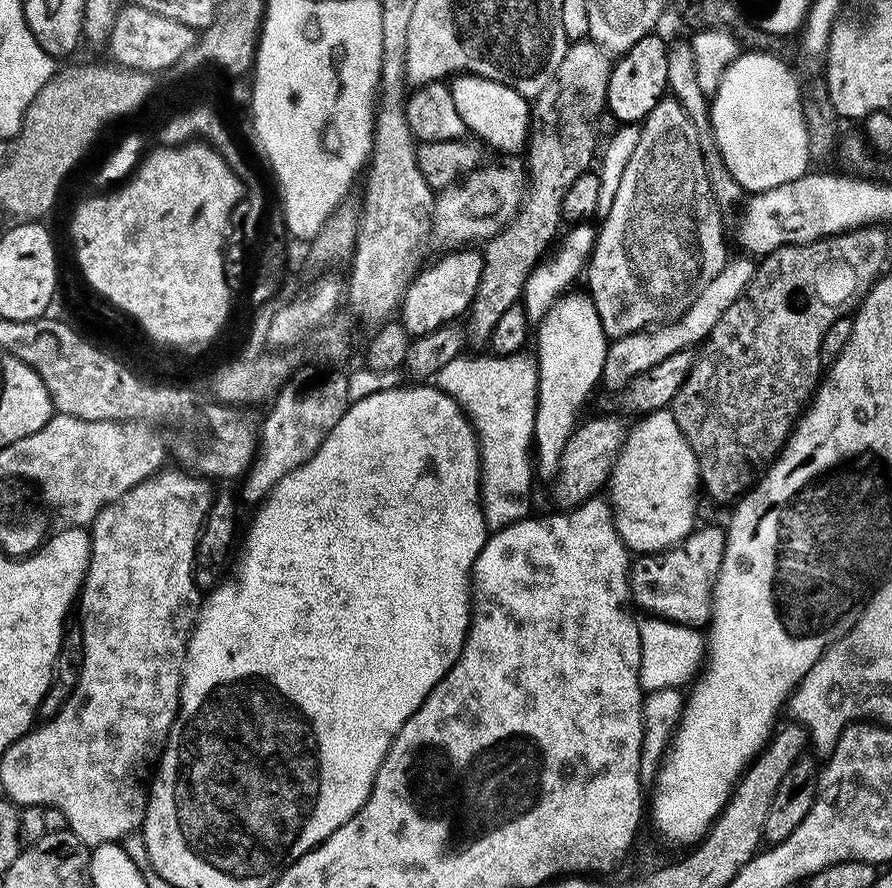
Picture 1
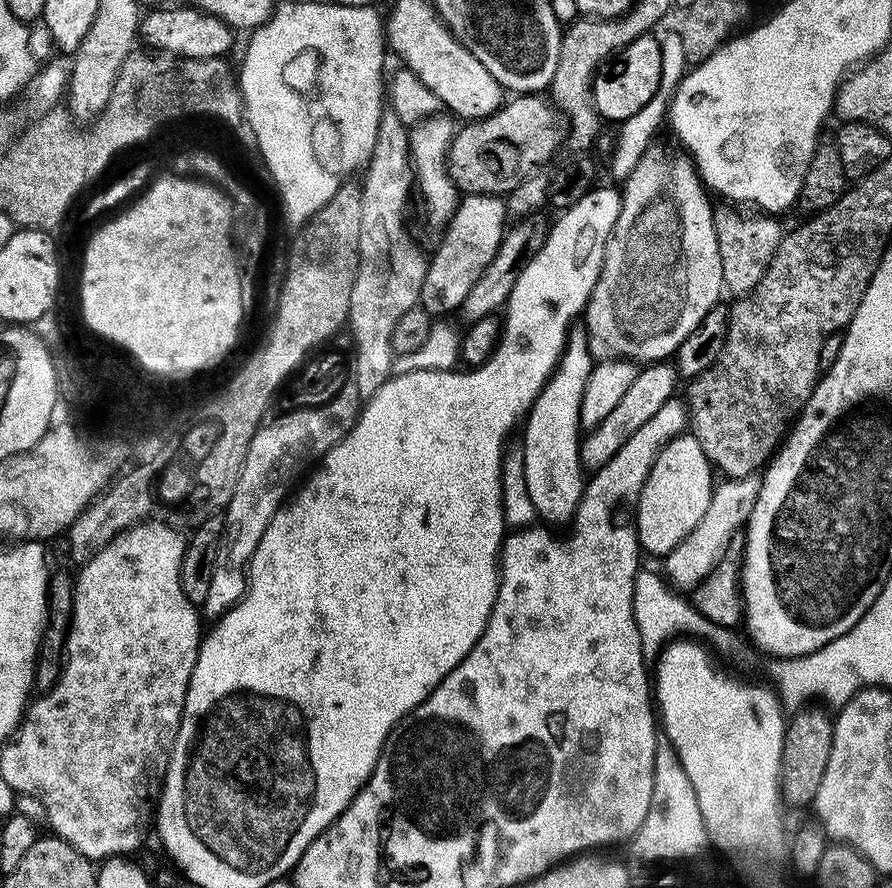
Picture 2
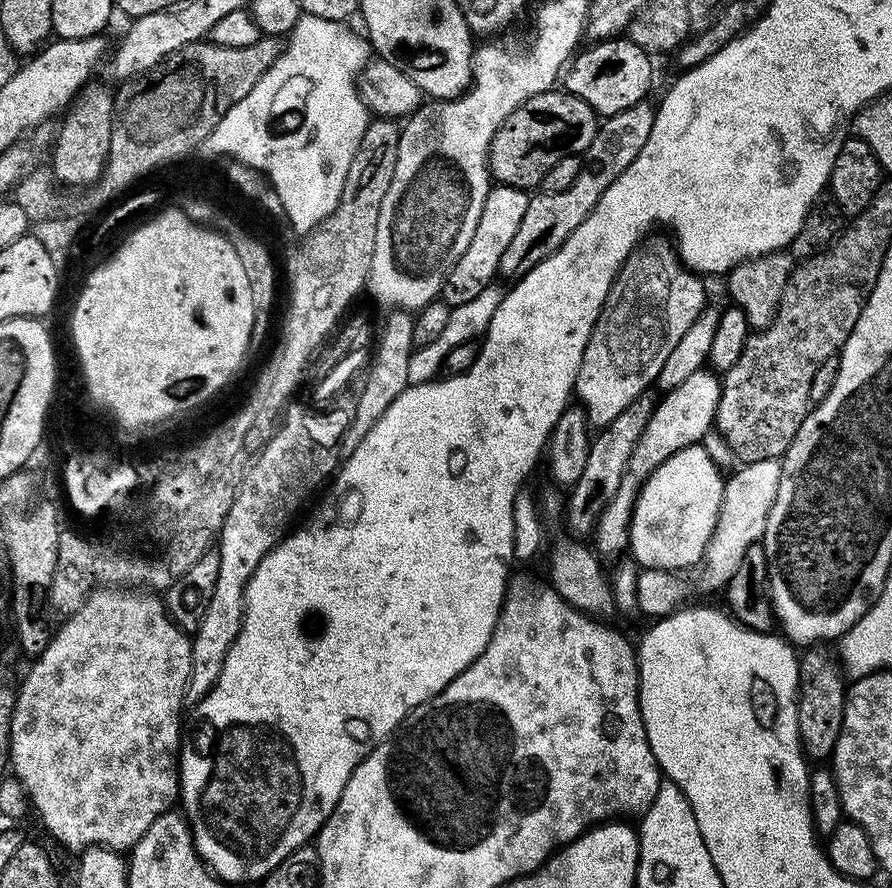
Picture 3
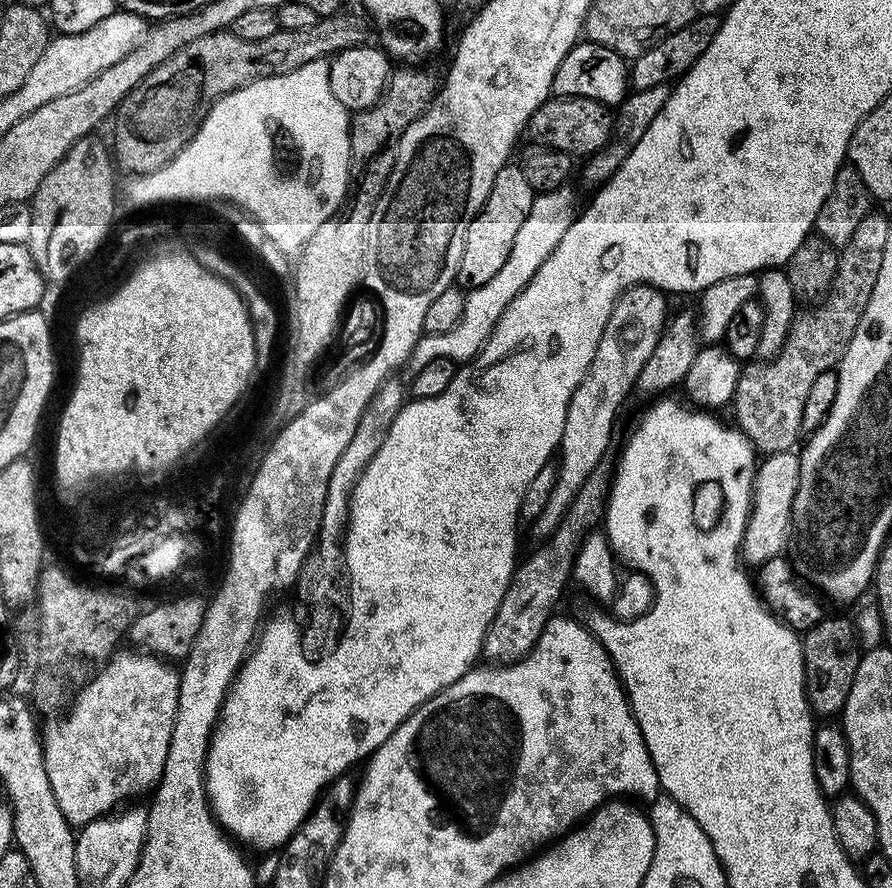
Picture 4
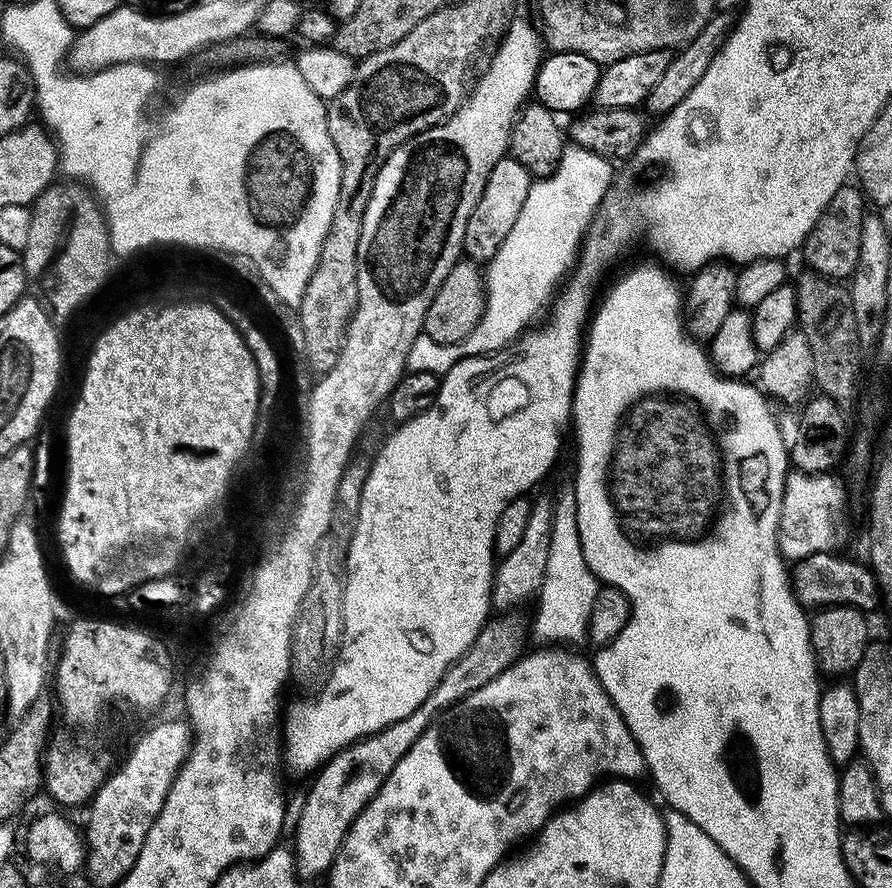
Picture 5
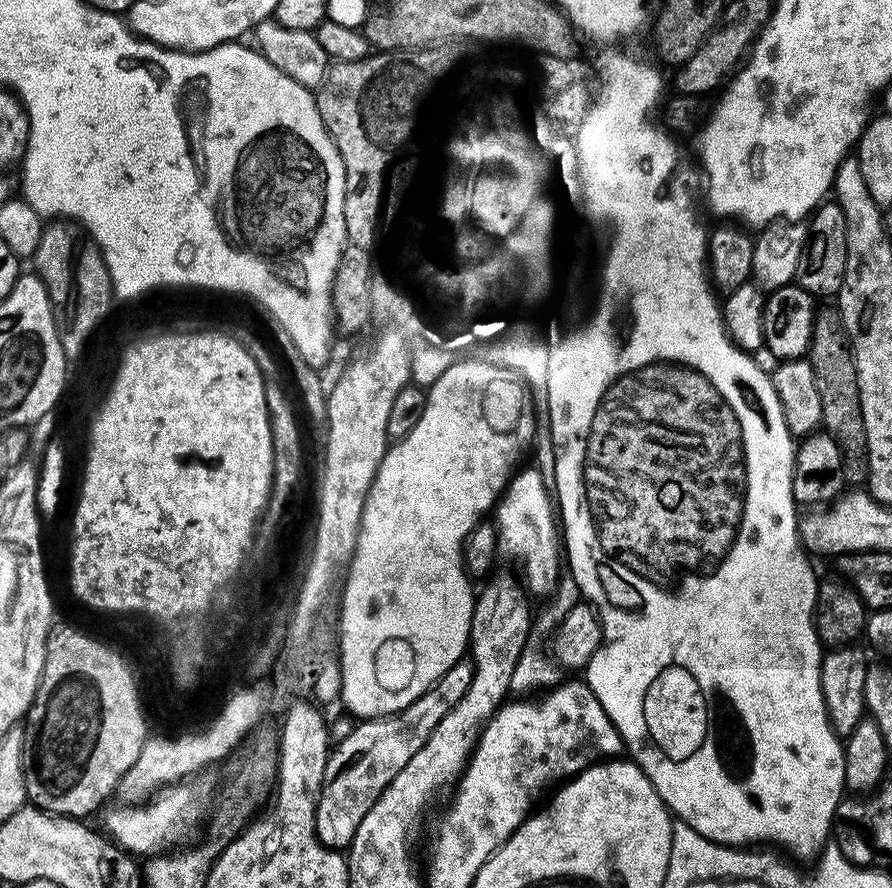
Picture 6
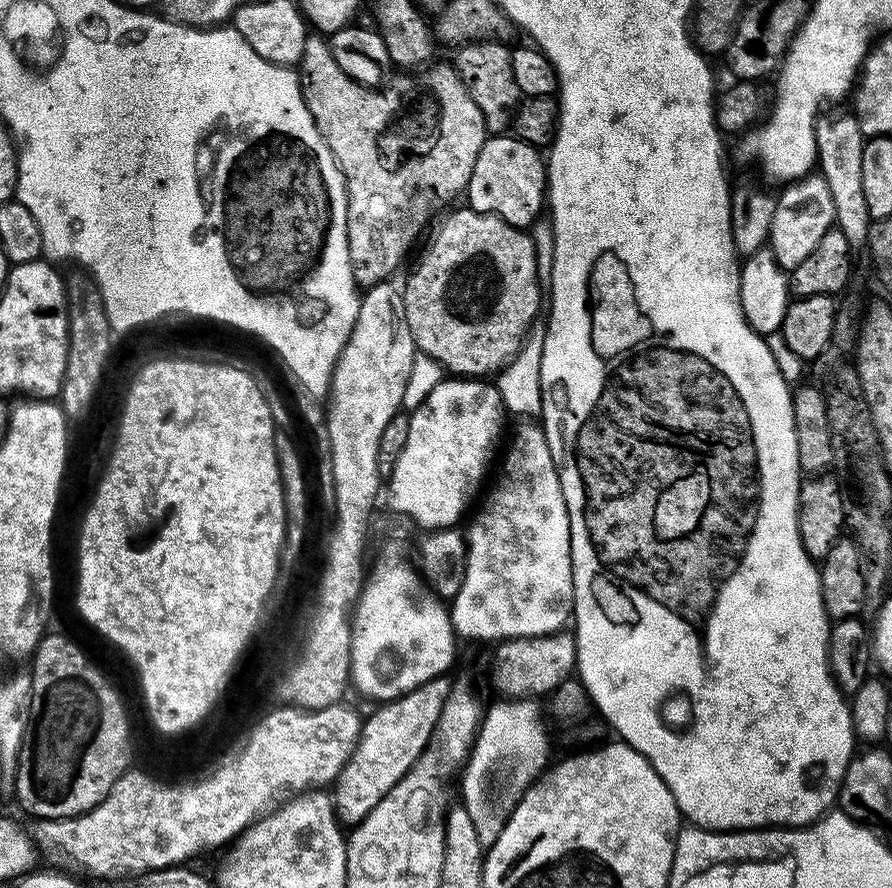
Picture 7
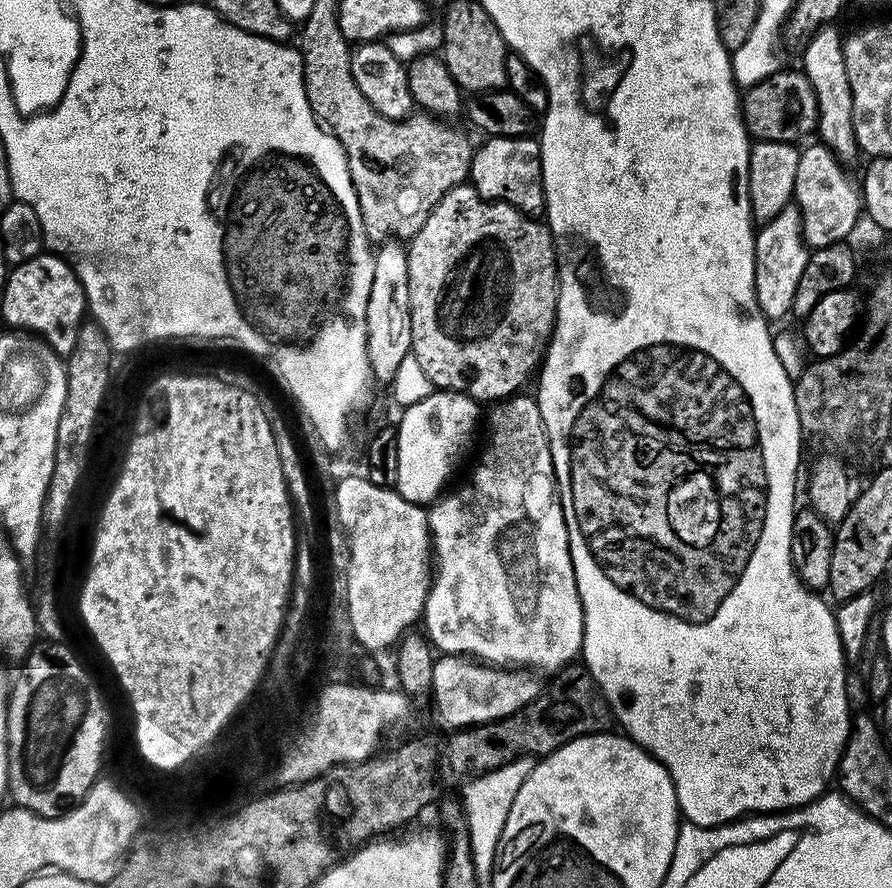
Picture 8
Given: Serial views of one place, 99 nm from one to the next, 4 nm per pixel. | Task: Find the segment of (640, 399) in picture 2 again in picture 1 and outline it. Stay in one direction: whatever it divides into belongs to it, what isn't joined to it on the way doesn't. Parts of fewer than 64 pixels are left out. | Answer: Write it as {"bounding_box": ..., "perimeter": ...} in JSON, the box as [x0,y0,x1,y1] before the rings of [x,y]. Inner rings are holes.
{"bounding_box":[554,416,626,509],"perimeter":[[[596,416],[585,424],[584,421],[577,423],[572,429],[570,438],[562,450],[560,469],[554,477],[556,500],[561,509],[574,508],[583,500],[593,499],[599,493],[596,491],[599,488],[601,491],[607,485],[626,435],[626,427],[624,428],[623,422],[619,420],[621,417],[616,416]]]}

